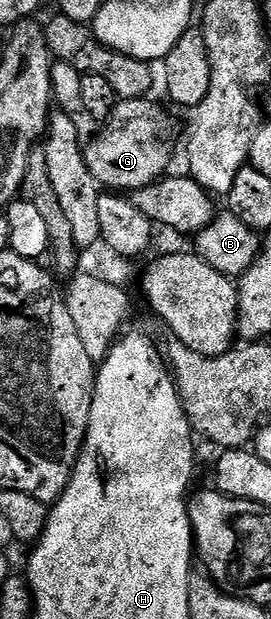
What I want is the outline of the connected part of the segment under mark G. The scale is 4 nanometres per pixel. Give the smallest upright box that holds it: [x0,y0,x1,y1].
[83,98,171,193]

